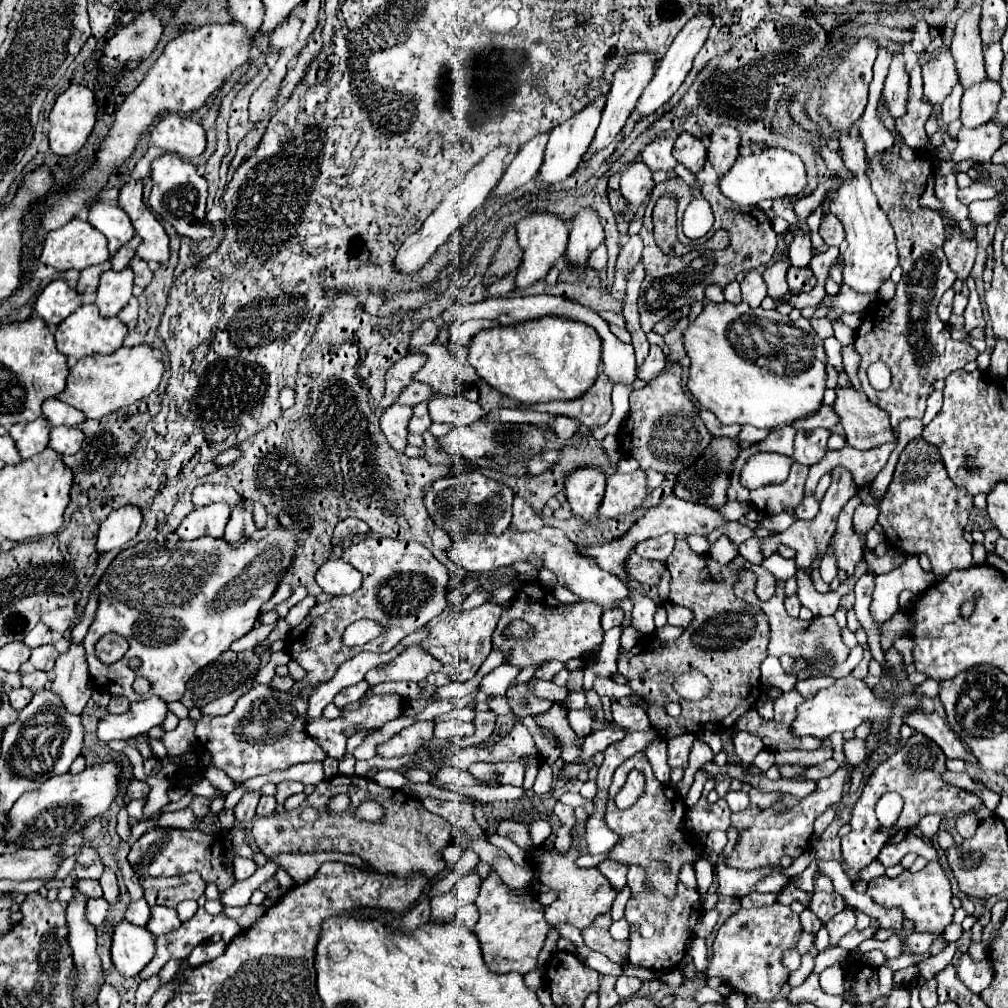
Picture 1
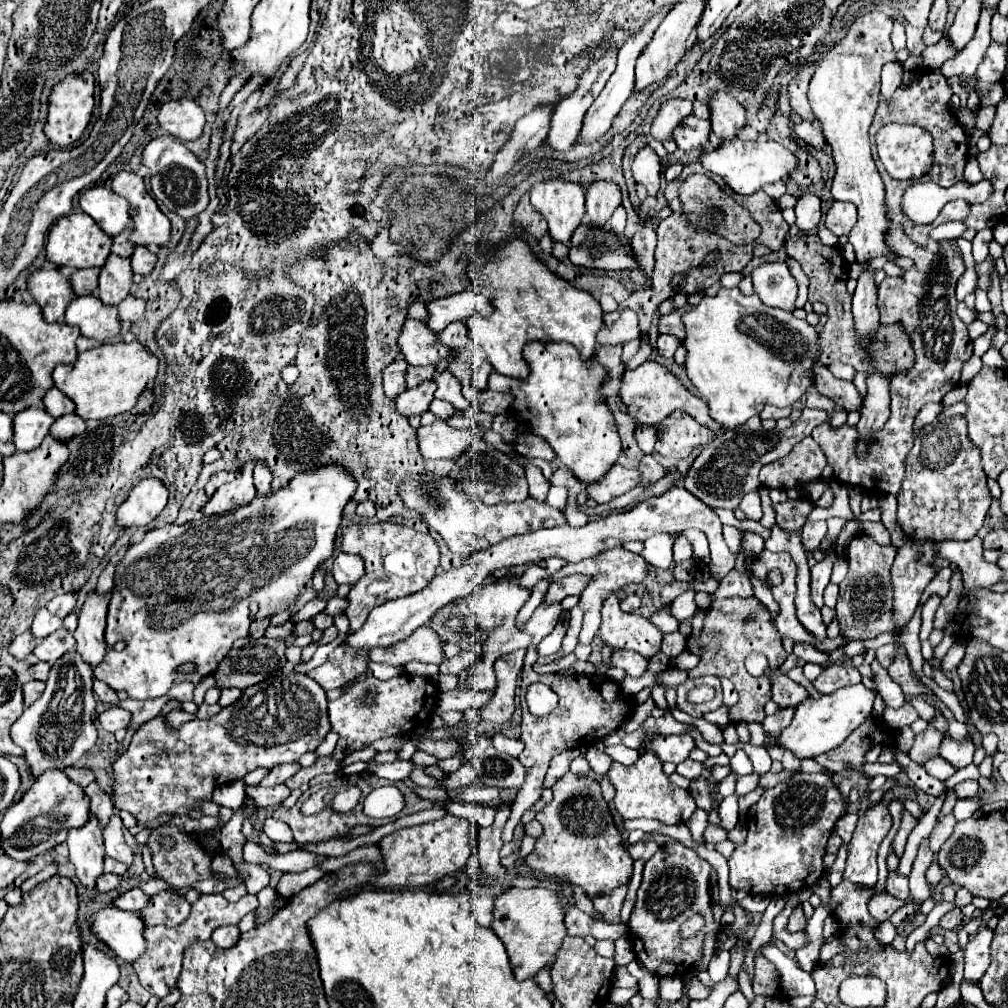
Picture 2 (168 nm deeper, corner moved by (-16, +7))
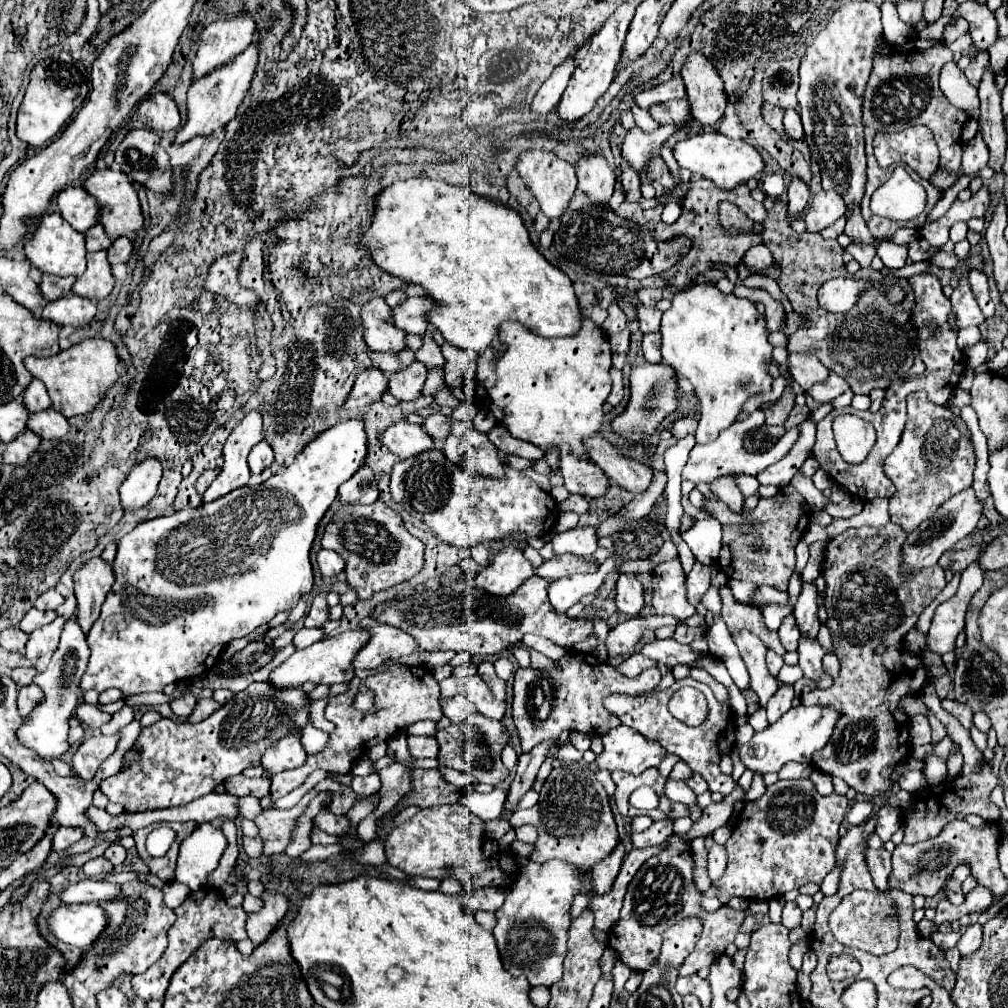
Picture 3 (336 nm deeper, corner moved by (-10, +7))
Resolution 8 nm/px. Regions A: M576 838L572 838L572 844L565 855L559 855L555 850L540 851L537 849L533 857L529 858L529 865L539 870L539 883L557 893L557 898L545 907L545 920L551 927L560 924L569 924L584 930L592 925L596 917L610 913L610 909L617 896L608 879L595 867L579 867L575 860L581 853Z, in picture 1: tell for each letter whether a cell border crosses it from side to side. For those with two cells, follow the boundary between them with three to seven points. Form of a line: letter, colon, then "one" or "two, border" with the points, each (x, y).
A: one

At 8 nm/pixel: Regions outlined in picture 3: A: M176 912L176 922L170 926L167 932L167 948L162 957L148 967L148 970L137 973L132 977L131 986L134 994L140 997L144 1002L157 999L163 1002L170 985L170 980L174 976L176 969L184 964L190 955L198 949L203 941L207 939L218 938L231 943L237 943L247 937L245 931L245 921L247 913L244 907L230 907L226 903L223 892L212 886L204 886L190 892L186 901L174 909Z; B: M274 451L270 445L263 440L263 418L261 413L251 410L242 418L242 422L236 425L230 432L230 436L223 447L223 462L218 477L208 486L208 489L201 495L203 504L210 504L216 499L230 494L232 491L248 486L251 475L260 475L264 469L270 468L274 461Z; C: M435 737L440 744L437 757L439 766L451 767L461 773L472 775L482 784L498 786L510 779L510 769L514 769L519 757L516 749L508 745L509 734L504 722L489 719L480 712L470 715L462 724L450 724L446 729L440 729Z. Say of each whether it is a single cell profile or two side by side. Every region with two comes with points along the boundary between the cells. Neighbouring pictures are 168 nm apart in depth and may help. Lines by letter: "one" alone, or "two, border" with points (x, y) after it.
A: one
B: two, border (262, 440), (249, 451), (246, 458), (251, 474)
C: two, border (507, 743), (500, 751), (500, 760), (509, 770)

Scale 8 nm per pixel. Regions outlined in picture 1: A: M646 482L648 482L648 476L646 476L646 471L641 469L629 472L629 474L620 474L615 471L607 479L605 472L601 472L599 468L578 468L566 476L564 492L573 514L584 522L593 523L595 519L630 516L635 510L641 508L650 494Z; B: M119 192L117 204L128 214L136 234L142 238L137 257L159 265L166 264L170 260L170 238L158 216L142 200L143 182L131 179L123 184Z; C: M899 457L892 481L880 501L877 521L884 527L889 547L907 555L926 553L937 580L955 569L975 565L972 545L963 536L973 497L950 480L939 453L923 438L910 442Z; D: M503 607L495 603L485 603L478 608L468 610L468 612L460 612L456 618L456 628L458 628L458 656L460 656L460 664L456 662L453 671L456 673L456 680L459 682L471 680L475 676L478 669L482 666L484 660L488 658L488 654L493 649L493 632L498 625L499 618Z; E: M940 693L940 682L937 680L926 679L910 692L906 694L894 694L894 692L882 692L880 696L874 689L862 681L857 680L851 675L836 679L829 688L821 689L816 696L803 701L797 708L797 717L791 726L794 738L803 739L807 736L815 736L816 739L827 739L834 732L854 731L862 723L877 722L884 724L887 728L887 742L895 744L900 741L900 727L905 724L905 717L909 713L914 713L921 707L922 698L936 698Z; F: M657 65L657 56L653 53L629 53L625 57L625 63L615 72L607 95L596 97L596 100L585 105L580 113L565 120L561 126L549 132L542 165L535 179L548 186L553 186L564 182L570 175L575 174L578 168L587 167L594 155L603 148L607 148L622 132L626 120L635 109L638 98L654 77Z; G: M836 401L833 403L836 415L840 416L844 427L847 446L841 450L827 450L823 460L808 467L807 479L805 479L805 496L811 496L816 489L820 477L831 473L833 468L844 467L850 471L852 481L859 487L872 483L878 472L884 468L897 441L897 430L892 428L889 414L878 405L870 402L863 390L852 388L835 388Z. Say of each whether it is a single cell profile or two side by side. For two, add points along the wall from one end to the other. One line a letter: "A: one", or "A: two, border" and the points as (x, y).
A: two, border (607, 479), (604, 484), (603, 497), (600, 500), (599, 518)
B: one
C: one
D: one
E: one
F: two, border (606, 95), (598, 125), (587, 150), (581, 156), (579, 167)
G: two, border (894, 443), (889, 442), (865, 450), (847, 445)

